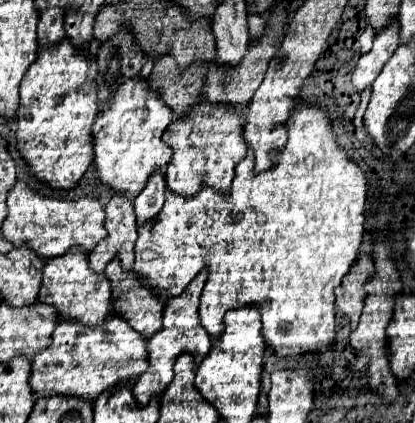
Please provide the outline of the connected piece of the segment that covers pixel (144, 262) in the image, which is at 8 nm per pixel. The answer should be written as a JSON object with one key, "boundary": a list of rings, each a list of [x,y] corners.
{"boundary":[[[307,103],[297,105],[295,113],[287,121],[287,131],[289,131],[289,141],[279,153],[275,153],[273,159],[277,161],[277,165],[273,169],[253,175],[253,153],[247,151],[247,157],[235,167],[235,179],[233,179],[231,195],[227,199],[223,199],[219,193],[215,193],[209,187],[201,189],[195,197],[189,197],[189,199],[167,191],[167,199],[165,199],[161,213],[137,229],[139,239],[135,243],[135,265],[131,271],[139,277],[139,283],[143,287],[151,289],[153,295],[157,295],[159,299],[169,299],[173,295],[181,295],[185,291],[185,287],[191,283],[191,279],[195,279],[201,269],[207,269],[209,275],[207,275],[207,283],[203,287],[203,299],[199,305],[199,319],[201,319],[201,325],[209,331],[209,335],[213,339],[219,337],[219,333],[223,331],[223,313],[227,313],[231,309],[247,307],[247,305],[259,305],[259,313],[261,313],[261,321],[263,321],[261,333],[263,333],[265,343],[273,349],[275,355],[297,357],[303,353],[317,353],[319,355],[319,361],[317,361],[319,367],[323,371],[331,371],[333,369],[333,349],[335,349],[333,345],[337,341],[337,337],[335,337],[335,295],[333,295],[333,289],[339,287],[341,279],[349,273],[353,261],[357,259],[357,251],[359,251],[359,245],[363,239],[363,223],[365,223],[363,209],[365,209],[365,193],[367,193],[365,173],[361,171],[361,167],[357,163],[349,161],[345,149],[341,149],[337,145],[337,135],[333,133],[325,111],[321,111],[319,107],[309,107]]]}

